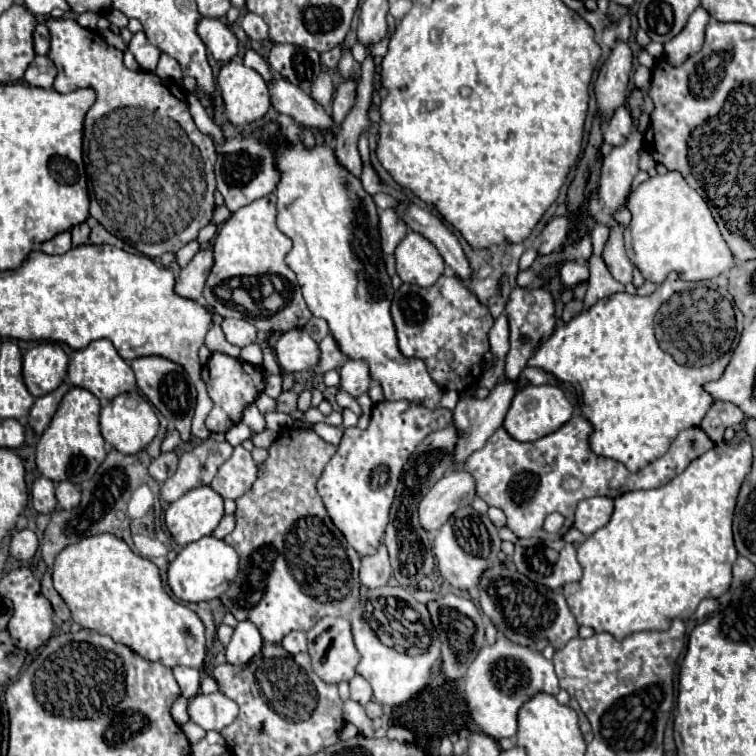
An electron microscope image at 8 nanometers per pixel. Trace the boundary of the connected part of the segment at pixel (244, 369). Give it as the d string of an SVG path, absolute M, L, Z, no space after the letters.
M218 351L212 353L208 363L202 367L202 381L208 383L208 397L214 403L214 407L206 419L206 427L214 433L226 433L230 427L240 423L244 407L252 405L266 387L266 377L258 367L254 367L242 359L218 353Z

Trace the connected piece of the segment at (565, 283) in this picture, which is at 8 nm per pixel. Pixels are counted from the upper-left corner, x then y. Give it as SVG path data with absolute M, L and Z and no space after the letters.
M566 261L560 267L560 275L562 275L562 287L576 287L580 281L588 279L588 267L584 263L578 261Z

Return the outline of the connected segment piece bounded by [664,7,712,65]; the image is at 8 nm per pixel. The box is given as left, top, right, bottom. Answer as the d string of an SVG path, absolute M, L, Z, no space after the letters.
M698 7L686 27L664 45L664 53L672 65L682 65L688 57L698 53L704 45L704 29L710 23L710 13L704 7Z

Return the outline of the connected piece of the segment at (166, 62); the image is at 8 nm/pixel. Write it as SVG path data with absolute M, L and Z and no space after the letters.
M162 53L160 61L158 61L158 67L156 67L156 75L162 77L162 79L180 81L182 79L182 69L180 69L180 65L178 65L176 59L172 59L170 55Z

